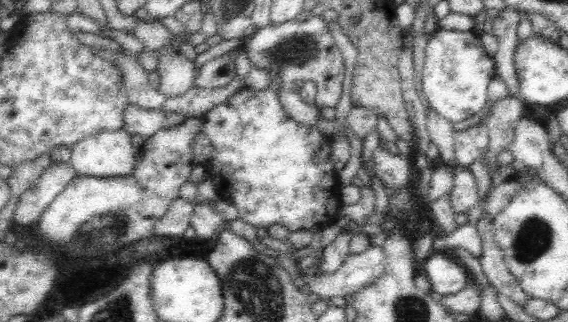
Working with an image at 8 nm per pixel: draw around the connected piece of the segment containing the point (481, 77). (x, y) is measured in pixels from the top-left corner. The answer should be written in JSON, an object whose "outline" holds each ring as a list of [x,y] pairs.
{"outline":[[[437,28],[428,38],[422,68],[422,91],[430,108],[453,124],[485,107],[487,86],[496,76],[493,57],[485,53],[475,30],[459,32]]]}

